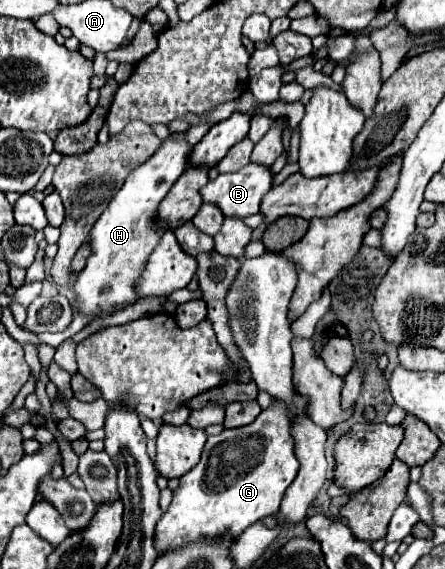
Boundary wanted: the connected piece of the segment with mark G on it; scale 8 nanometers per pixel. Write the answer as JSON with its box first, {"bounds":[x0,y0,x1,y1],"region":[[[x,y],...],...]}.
{"bounds":[155,393,307,553],"region":[[[295,393],[295,397],[291,399],[291,407],[287,407],[285,401],[273,401],[267,409],[263,409],[257,415],[253,423],[231,431],[225,429],[223,433],[209,437],[201,461],[179,479],[179,487],[173,491],[173,501],[155,527],[157,553],[165,553],[173,547],[179,547],[181,543],[195,541],[203,535],[235,537],[255,521],[261,521],[271,513],[277,513],[285,489],[293,483],[301,467],[295,457],[295,439],[291,435],[291,425],[295,425],[297,417],[307,415],[307,405],[307,397]]]}

